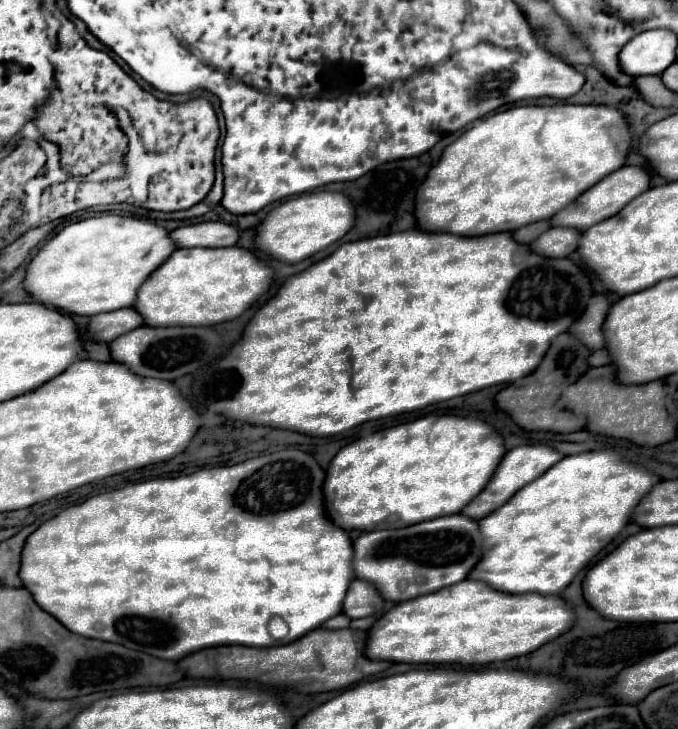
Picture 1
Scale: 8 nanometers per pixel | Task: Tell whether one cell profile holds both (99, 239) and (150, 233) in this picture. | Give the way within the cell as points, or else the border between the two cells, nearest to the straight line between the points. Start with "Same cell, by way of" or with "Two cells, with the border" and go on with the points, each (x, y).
Same cell, by way of (126, 248)

